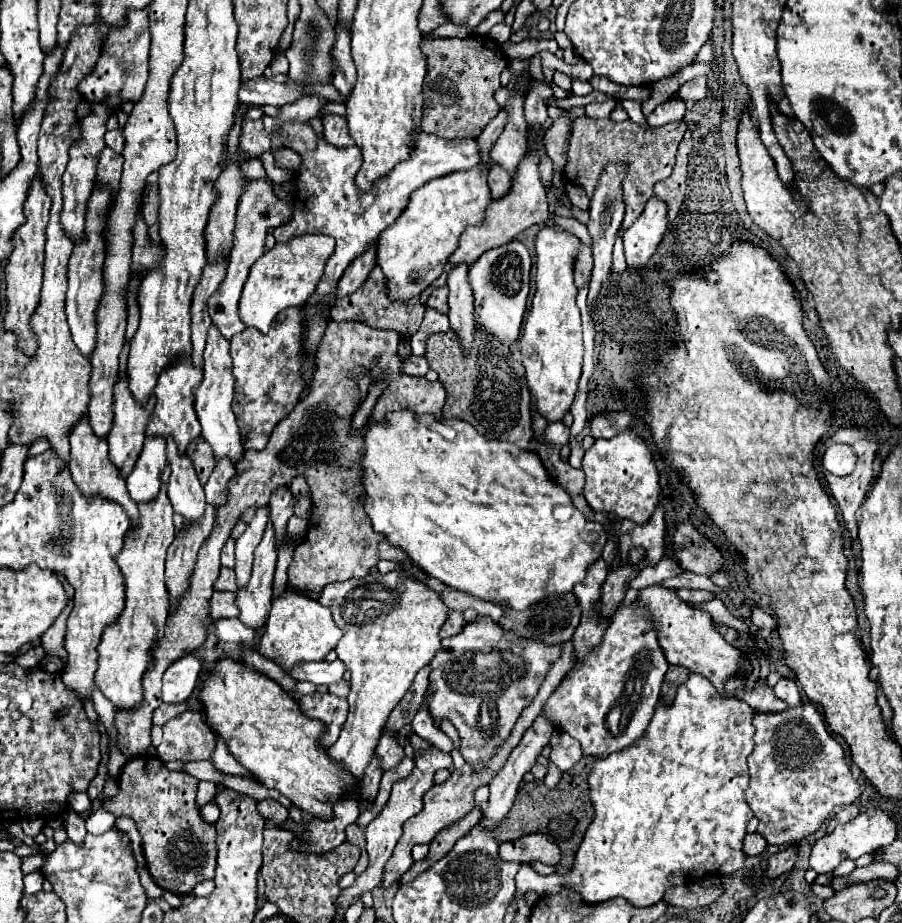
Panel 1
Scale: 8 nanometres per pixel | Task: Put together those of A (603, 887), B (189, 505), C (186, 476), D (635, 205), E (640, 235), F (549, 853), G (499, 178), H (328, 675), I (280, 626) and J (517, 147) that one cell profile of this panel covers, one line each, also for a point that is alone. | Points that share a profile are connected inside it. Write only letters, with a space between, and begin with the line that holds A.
A
B C
D
E
F
G
H
I
J

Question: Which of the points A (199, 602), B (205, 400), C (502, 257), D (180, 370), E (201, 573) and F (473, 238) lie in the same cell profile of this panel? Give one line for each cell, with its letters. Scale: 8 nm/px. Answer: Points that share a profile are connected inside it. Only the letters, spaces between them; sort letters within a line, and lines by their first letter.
A E
B
C
D
F

